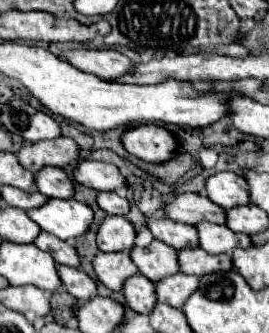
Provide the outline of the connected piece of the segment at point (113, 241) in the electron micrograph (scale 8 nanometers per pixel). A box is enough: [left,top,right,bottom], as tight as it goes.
[96,215,134,251]

